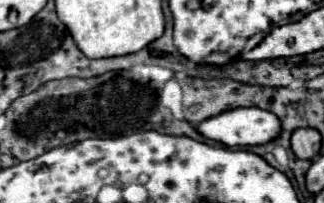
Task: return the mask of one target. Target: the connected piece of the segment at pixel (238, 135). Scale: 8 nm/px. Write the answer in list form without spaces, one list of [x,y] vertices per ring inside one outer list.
[[[233,108],[213,118],[203,120],[197,130],[225,146],[255,146],[267,144],[281,134],[279,118],[261,108]]]

